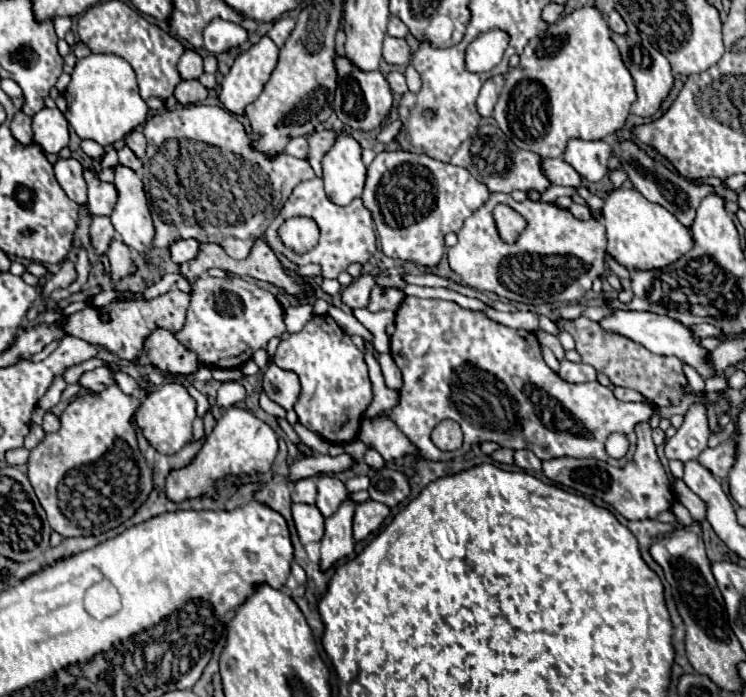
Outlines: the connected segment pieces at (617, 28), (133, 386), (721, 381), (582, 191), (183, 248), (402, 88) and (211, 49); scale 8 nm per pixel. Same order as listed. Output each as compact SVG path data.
M611 12L609 16L607 16L607 22L609 22L609 26L611 26L611 30L615 32L615 34L627 34L627 24L623 22L623 18L619 16L619 12Z
M116 371L114 373L114 378L117 385L125 392L125 394L139 396L139 385L137 380L121 371Z
M716 376L704 380L707 393L721 391L729 386L728 379L725 376Z
M577 188L577 194L587 202L587 206L589 206L589 210L591 210L591 214L593 214L593 218L595 220L599 220L601 218L601 210L603 210L603 200L599 198L599 196L595 196L593 192L589 192L587 188Z
M189 238L189 240L175 240L173 244L169 244L169 254L171 254L171 260L181 264L181 262L187 262L191 258L195 258L197 254L197 248L199 248L199 242Z
M395 70L395 72L387 74L387 82L389 82L389 86L391 86L391 90L393 90L395 94L405 94L405 92L409 90L403 72L397 72L397 70Z
M215 20L211 24L207 24L205 32L205 50L209 54L223 54L229 52L231 48L241 46L247 40L247 32L233 22L223 22L223 20Z

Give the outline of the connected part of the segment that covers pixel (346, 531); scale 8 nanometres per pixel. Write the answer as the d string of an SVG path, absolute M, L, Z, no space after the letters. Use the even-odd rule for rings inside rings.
M347 496L337 512L325 520L325 536L321 540L321 568L327 570L339 558L345 558L353 552L353 514L355 502Z

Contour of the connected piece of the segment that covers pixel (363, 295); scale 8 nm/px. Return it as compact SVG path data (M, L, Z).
M363 272L357 280L353 280L345 290L343 290L343 302L349 308L365 308L369 302L369 292L375 286L375 278L367 272Z

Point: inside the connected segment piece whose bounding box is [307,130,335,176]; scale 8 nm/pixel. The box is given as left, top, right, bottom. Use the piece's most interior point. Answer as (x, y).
(319, 142)

